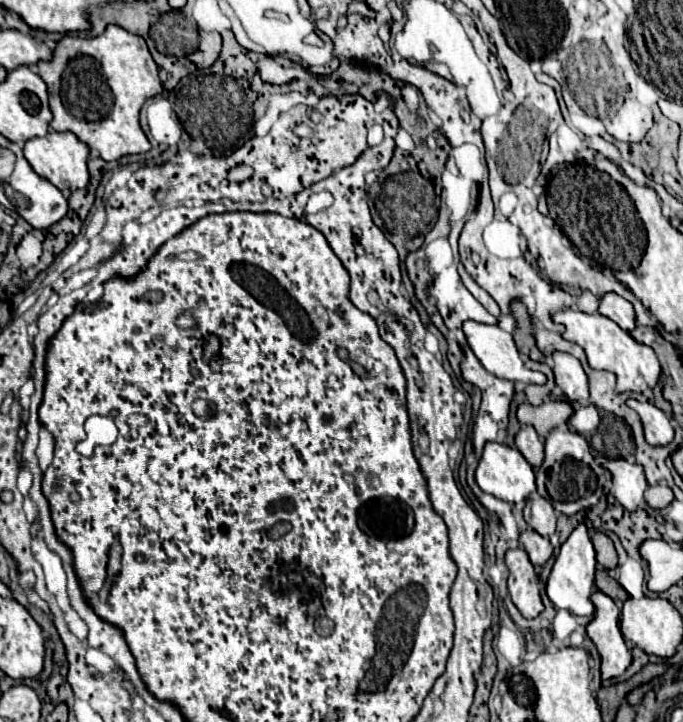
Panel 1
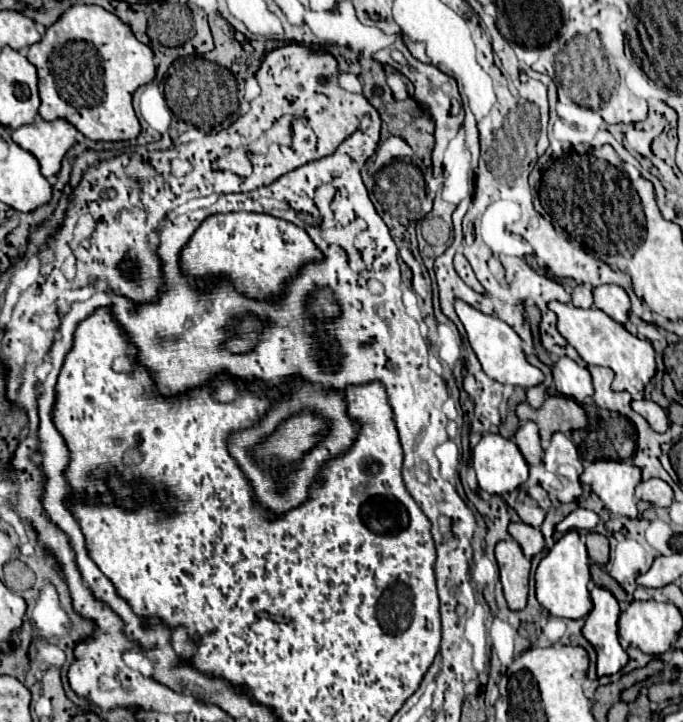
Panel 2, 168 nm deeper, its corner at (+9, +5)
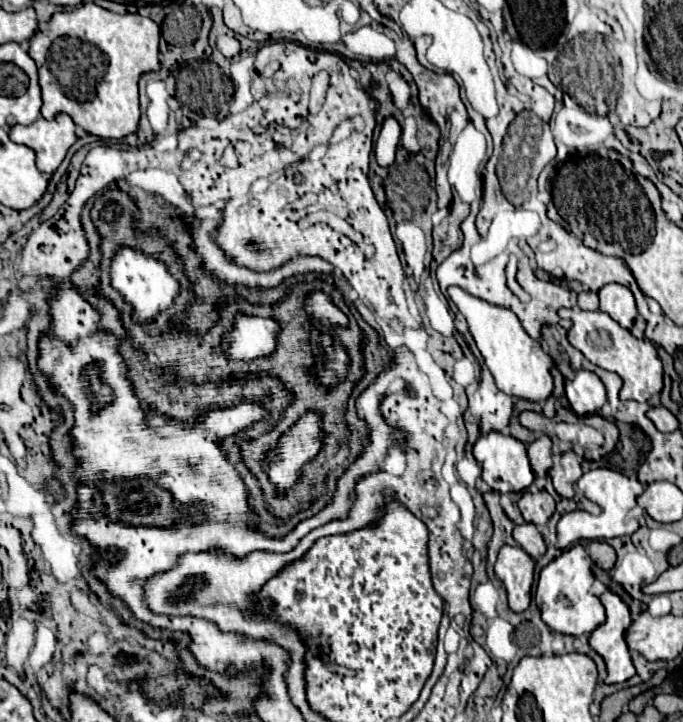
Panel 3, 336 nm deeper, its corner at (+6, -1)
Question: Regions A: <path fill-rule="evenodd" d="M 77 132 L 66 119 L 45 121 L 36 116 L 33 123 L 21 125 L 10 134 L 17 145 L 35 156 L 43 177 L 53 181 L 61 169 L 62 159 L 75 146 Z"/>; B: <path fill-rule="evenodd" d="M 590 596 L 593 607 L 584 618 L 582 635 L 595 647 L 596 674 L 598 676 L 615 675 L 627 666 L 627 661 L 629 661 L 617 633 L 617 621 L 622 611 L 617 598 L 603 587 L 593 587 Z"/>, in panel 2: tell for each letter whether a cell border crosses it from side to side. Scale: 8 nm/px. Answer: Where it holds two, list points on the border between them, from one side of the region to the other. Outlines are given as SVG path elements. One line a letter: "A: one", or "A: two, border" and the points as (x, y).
A: one
B: one

